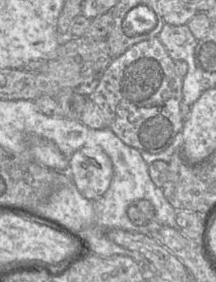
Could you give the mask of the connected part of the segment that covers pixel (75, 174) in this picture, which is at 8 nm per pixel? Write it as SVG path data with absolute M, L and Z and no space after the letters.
M100 146L82 147L69 158L68 172L70 181L85 198L97 200L110 186L113 165Z

